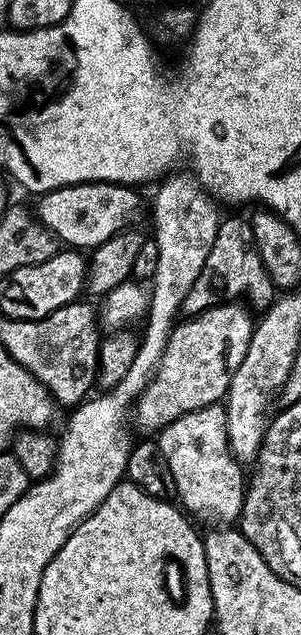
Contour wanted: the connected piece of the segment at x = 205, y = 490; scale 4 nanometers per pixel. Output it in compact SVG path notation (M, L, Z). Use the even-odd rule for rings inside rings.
M213 403L185 413L158 432L157 442L161 453L165 453L165 461L169 461L182 510L196 520L211 523L207 525L234 524L243 511L245 471L227 440L226 406Z

